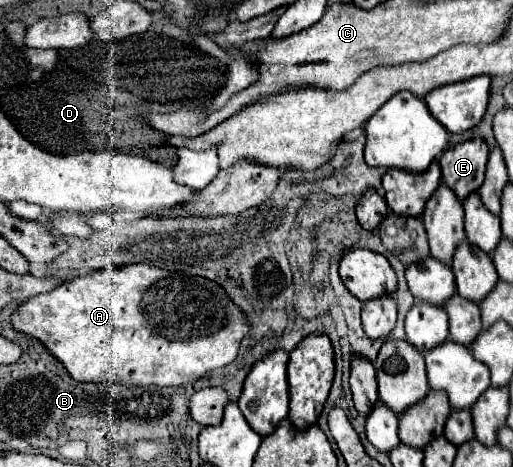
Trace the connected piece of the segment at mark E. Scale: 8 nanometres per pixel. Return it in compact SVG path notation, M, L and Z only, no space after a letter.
M480 136L452 146L438 160L442 168L442 182L450 186L458 198L464 200L468 194L482 186L488 152L490 150Z

